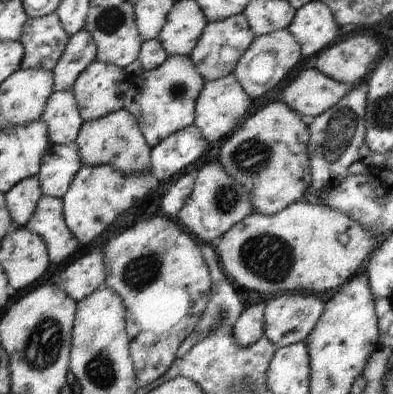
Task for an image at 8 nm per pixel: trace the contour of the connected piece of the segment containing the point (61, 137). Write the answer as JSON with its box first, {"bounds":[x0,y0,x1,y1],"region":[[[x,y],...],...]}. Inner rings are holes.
{"bounds":[41,91,83,145],"region":[[[54,91],[48,98],[41,120],[46,124],[48,139],[56,145],[76,141],[83,121],[71,91]]]}

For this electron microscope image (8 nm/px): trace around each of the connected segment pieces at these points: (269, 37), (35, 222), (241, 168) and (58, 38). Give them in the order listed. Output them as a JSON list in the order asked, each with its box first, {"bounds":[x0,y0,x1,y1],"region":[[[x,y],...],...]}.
[{"bounds":[232,29,303,99],"region":[[[287,29],[276,30],[266,35],[259,35],[252,40],[248,50],[244,52],[244,56],[238,60],[232,74],[248,97],[251,99],[264,98],[264,94],[276,88],[283,78],[290,75],[292,70],[300,64],[303,58],[296,38]]]},{"bounds":[25,195,81,264],"region":[[[43,195],[25,228],[44,240],[52,264],[70,260],[81,246],[64,223],[63,200],[60,198]]]},{"bounds":[218,100,312,215],"region":[[[278,100],[266,104],[242,122],[242,127],[224,140],[218,160],[226,174],[248,190],[252,210],[274,215],[290,204],[303,201],[312,176],[307,150],[310,132],[301,117]]]},{"bounds":[19,13,69,71],"region":[[[52,13],[44,17],[29,18],[19,40],[24,46],[25,55],[21,69],[53,71],[64,54],[69,37],[58,16]]]}]

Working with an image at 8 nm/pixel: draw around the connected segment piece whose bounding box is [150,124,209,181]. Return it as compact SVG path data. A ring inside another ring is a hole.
M196 124L170 134L158 146L151 148L151 174L159 181L176 176L196 162L204 154L208 144Z

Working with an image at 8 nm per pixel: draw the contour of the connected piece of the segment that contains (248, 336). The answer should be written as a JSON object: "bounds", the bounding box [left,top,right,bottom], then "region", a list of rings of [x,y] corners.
{"bounds":[230,303,265,347],"region":[[[265,303],[248,306],[236,321],[230,332],[235,342],[242,347],[251,346],[264,336],[264,310]]]}

